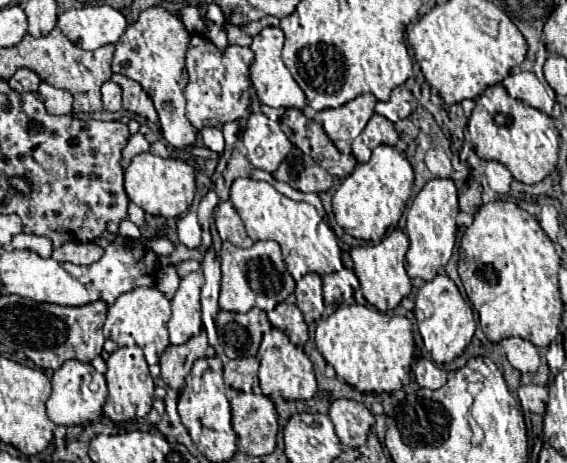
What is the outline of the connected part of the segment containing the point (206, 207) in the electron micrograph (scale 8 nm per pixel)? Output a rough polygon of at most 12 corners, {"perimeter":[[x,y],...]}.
{"perimeter":[[209,189],[197,207],[203,229],[209,229],[209,217],[219,199]]}

